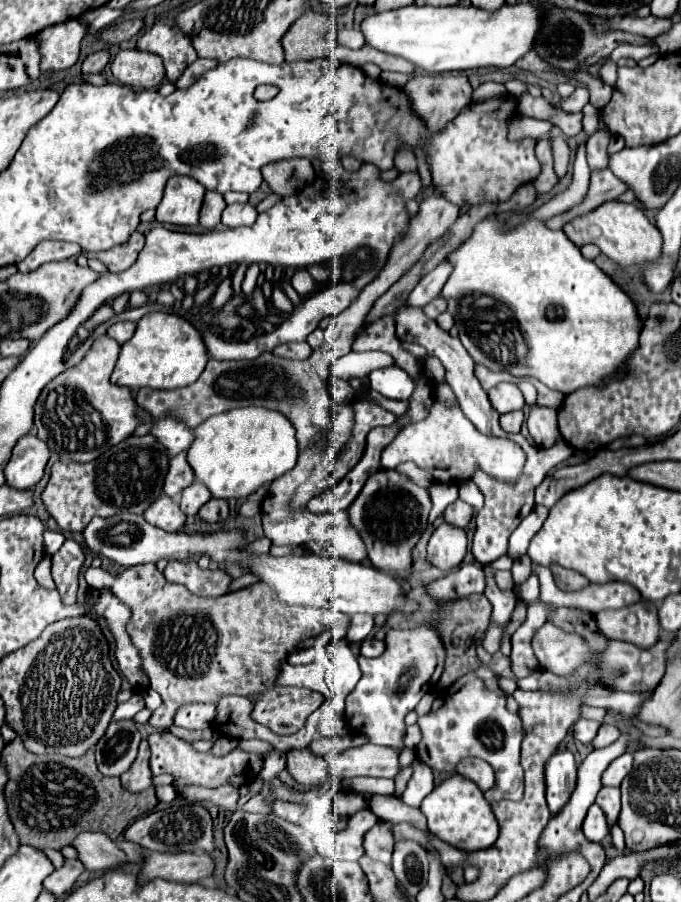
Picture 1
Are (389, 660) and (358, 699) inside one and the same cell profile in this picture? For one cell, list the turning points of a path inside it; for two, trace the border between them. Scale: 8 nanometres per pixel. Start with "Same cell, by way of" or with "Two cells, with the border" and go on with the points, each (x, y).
Same cell, by way of (383, 669), (367, 684), (358, 692)

